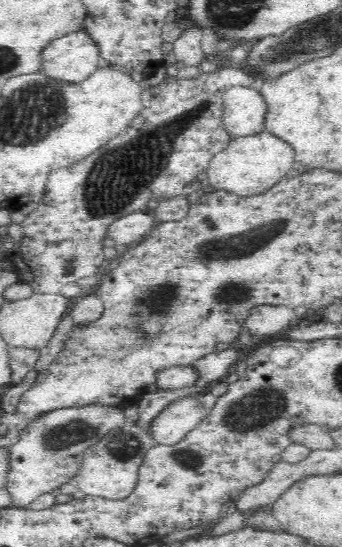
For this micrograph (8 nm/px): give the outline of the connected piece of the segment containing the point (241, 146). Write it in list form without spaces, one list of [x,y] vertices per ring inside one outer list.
[[[264,128],[260,132],[231,136],[226,147],[220,149],[209,161],[208,168],[202,179],[205,189],[224,189],[240,196],[258,194],[270,188],[278,180],[290,175],[294,162],[294,152],[290,144]]]

